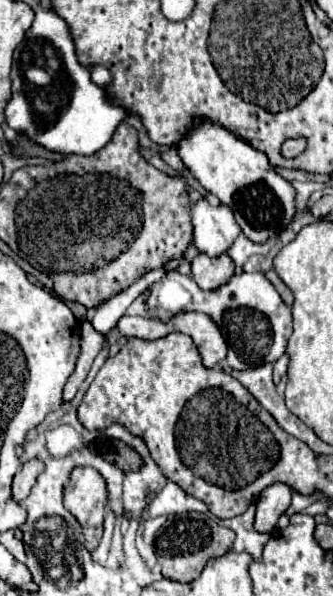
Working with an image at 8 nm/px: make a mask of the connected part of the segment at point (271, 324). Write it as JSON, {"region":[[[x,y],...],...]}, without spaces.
{"region":[[[170,271],[150,287],[148,305],[150,309],[154,309],[154,315],[162,321],[168,321],[170,315],[176,315],[180,311],[200,311],[210,315],[216,321],[216,325],[220,325],[226,337],[226,361],[232,369],[238,371],[254,369],[280,359],[284,355],[286,341],[292,333],[290,307],[282,303],[278,291],[260,271],[234,275],[226,285],[214,291],[204,291],[196,285],[192,277],[182,275],[178,271]]]}

